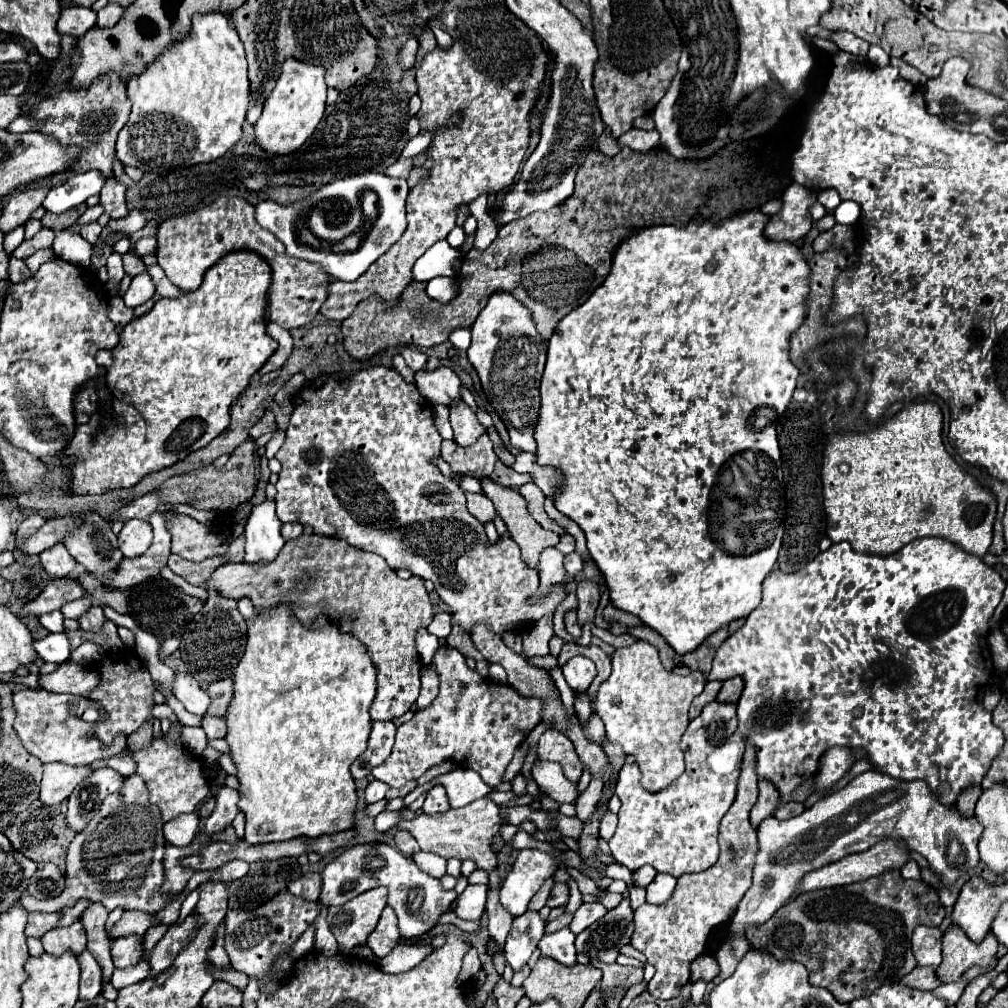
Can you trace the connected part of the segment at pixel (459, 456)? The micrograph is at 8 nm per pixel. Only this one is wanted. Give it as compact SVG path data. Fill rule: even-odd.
M486 433L468 447L462 447L456 441L442 441L442 459L452 465L456 477L474 475L478 479L490 477L494 471L494 463L498 461L492 451L492 441Z

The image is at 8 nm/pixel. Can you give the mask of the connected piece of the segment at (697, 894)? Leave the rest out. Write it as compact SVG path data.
M746 747L742 759L742 771L738 777L736 799L720 823L718 861L702 873L690 873L678 877L678 885L672 893L672 899L668 899L668 903L662 905L644 903L634 911L636 929L630 945L638 949L650 965L656 967L656 975L648 983L648 993L654 995L656 999L672 999L682 991L682 987L688 983L690 977L688 965L698 955L702 955L708 933L714 927L732 919L742 895L748 891L752 883L752 867L758 853L756 829L750 827L750 819L748 819L750 809L758 797L758 787L756 787L758 779L756 779L754 763L756 763L754 749Z

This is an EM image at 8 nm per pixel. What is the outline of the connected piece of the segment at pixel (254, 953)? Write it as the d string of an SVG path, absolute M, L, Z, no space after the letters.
M282 891L280 895L276 895L276 899L270 899L254 911L228 911L226 953L230 957L232 967L244 971L246 975L262 977L270 969L272 959L284 953L316 921L320 909L320 903L310 903L306 899L290 895L288 891Z

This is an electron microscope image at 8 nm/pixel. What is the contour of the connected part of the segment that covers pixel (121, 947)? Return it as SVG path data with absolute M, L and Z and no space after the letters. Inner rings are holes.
M128 935L112 941L112 959L116 967L134 965L142 959L142 955L144 955L142 941L136 935Z

